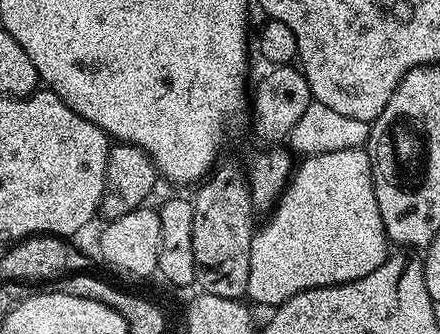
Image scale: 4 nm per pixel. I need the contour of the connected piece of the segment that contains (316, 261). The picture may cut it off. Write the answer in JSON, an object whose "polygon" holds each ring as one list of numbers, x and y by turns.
{"polygon":[[345,148,341,152,312,154,300,162,303,163,300,166,298,163,293,180,284,186,279,201,270,211,271,219,264,224,263,230,256,229,251,235,246,297,252,303,264,302,268,308,288,302,303,290,355,282,361,276,369,276,369,272,381,268,389,256,389,239,377,208,375,185,371,182,370,153,363,148]]}

